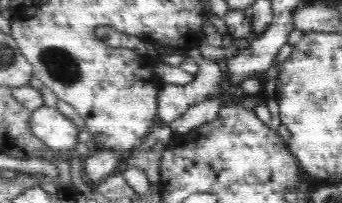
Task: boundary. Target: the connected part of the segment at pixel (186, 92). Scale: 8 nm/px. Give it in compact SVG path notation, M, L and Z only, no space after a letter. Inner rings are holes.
M198 44L192 47L192 57L199 66L194 81L188 85L164 84L157 95L157 122L170 124L185 115L191 105L220 95L226 83L226 75L214 61L203 59Z

